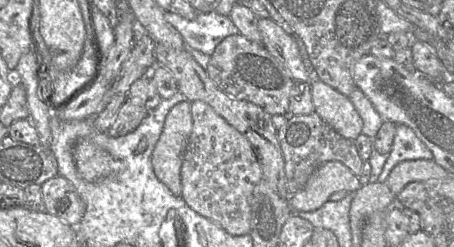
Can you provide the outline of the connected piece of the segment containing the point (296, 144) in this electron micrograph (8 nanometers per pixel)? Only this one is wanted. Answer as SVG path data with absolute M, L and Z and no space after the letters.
M315 111L308 115L288 116L286 124L278 130L278 140L284 157L289 197L302 189L313 172L328 161L341 162L357 177L362 172L363 161L358 154L354 140L342 137Z

